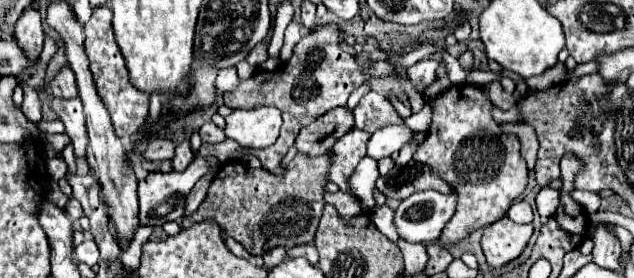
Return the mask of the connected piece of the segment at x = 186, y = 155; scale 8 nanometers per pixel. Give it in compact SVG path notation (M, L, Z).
M182 142L176 146L176 156L172 158L172 168L182 172L186 170L186 166L192 162L192 150L190 150L190 142Z

